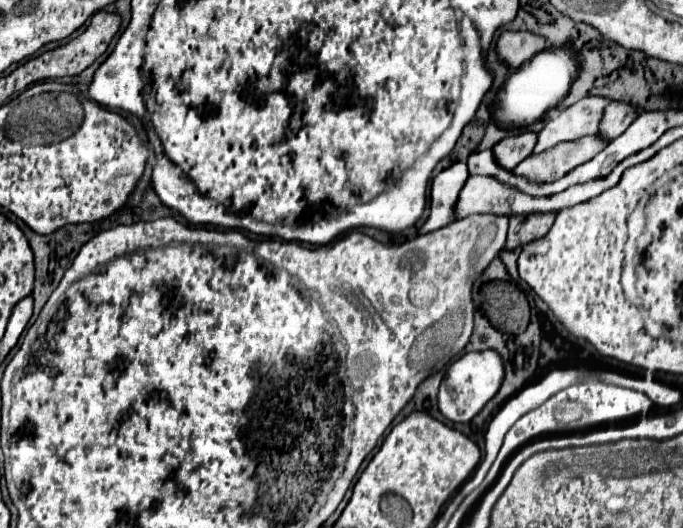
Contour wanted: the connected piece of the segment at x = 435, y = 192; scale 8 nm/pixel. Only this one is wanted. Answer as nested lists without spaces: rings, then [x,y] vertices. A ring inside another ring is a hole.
[[[454,162],[450,168],[442,170],[432,180],[432,202],[430,202],[430,216],[422,226],[420,234],[438,230],[454,222],[454,210],[460,196],[462,186],[468,180],[468,166],[466,162]]]

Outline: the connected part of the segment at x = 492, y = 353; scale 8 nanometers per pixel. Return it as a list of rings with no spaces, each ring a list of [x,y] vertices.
[[[480,350],[480,352],[468,352],[456,362],[452,362],[446,370],[446,376],[440,384],[438,392],[438,408],[444,418],[452,422],[468,422],[472,420],[484,404],[500,390],[504,382],[504,360],[496,350]]]

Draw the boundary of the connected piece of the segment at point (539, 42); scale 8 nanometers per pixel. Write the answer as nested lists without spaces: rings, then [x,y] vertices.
[[[502,32],[498,38],[498,56],[508,62],[510,68],[518,68],[528,62],[536,52],[548,48],[550,42],[534,32]]]

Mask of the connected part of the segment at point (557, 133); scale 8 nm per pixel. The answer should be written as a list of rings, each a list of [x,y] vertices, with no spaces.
[[[586,96],[576,104],[564,108],[540,130],[534,152],[552,148],[554,144],[564,140],[576,140],[586,134],[596,134],[604,108],[608,104],[610,104],[610,98],[606,96]]]

